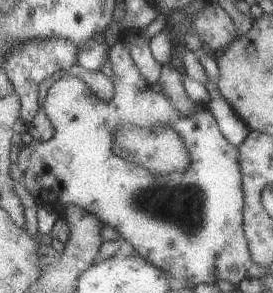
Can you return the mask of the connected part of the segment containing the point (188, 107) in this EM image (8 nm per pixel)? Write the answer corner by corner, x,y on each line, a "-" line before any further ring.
172,63
161,65
159,72
158,83
160,84
162,94
170,100
174,110
178,110
178,114
189,115
194,112
194,104
182,87
182,77
183,74
178,72

